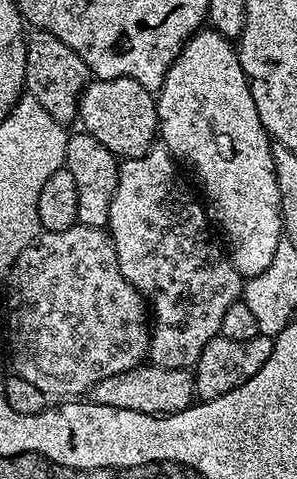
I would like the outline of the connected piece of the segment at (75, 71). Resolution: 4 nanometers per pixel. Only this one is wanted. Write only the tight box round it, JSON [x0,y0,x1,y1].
[25,30,91,124]

